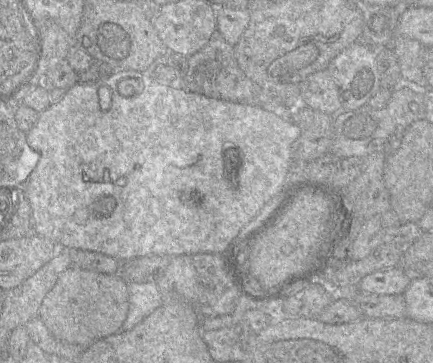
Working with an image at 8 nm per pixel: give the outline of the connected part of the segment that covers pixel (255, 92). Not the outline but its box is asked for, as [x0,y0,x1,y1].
[172,30,260,106]

